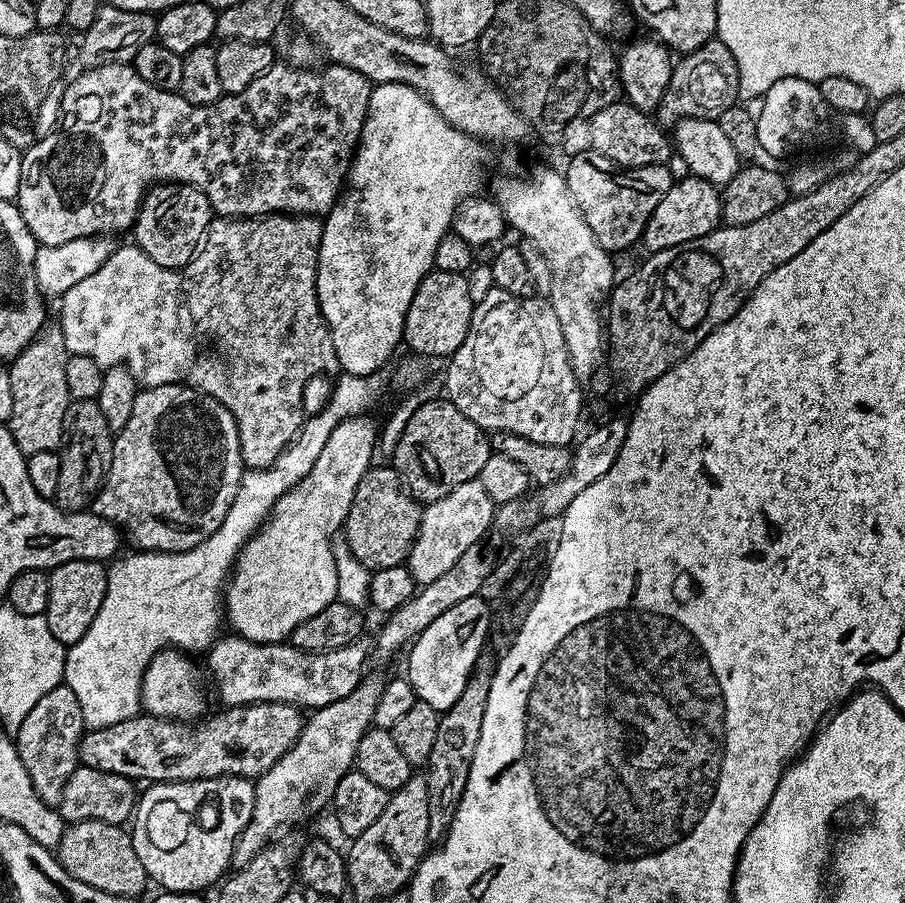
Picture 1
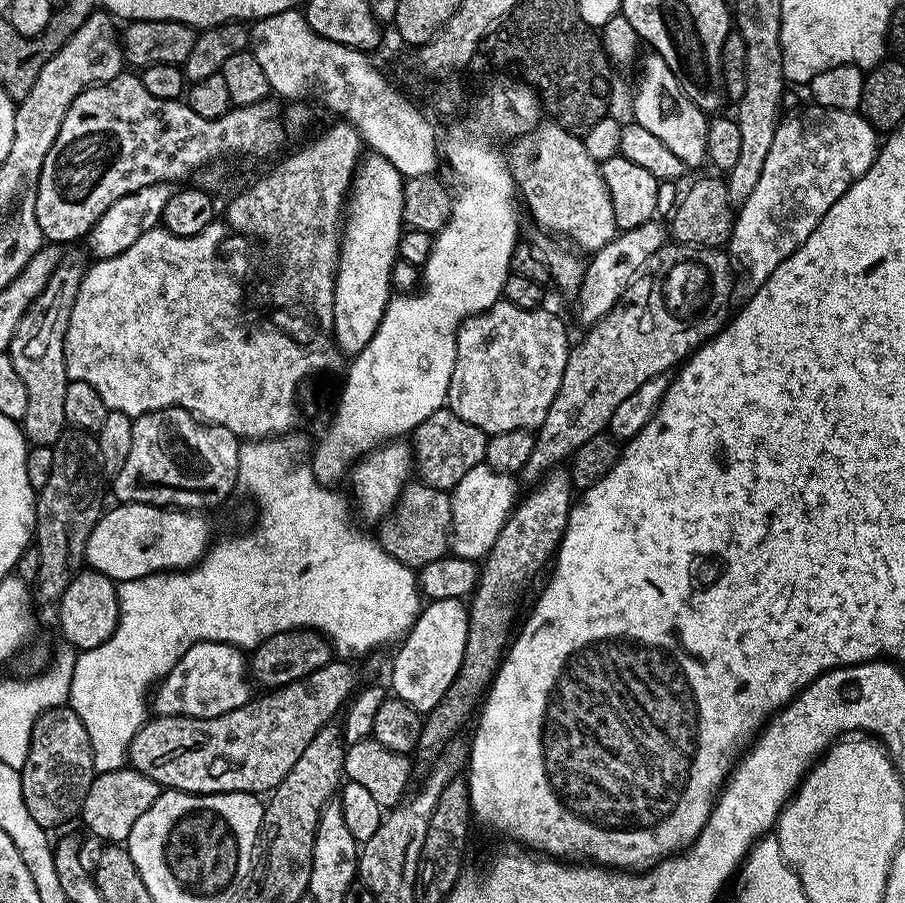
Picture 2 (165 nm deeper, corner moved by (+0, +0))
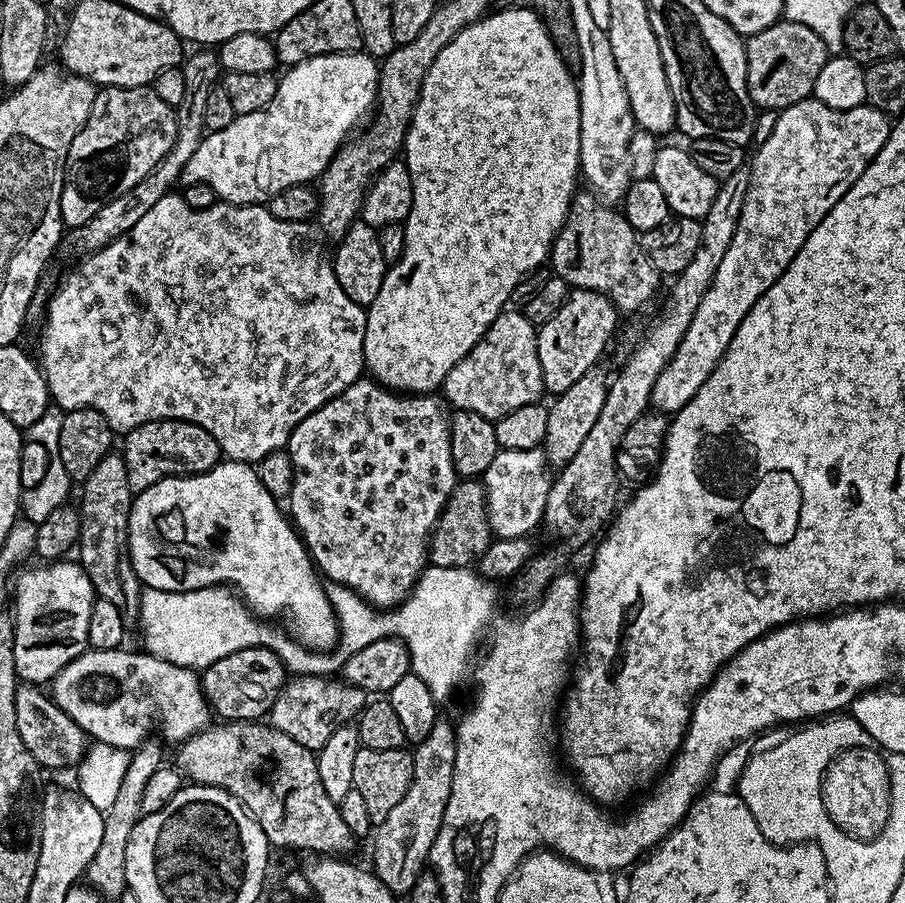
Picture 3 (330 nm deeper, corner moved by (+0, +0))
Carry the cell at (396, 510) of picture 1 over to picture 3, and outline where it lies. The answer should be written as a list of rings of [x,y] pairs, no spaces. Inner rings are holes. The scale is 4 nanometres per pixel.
[[[476,478],[461,479],[450,494],[444,512],[428,542],[428,559],[434,568],[466,568],[475,565],[492,543],[494,533],[488,525],[488,503],[483,483]]]

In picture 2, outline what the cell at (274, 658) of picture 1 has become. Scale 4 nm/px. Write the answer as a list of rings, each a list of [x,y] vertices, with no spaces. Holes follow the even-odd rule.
[[[207,640],[192,644],[190,650],[182,654],[179,662],[155,685],[150,704],[161,716],[218,718],[218,714],[238,710],[253,699],[251,687],[250,664],[245,653],[233,644]]]

